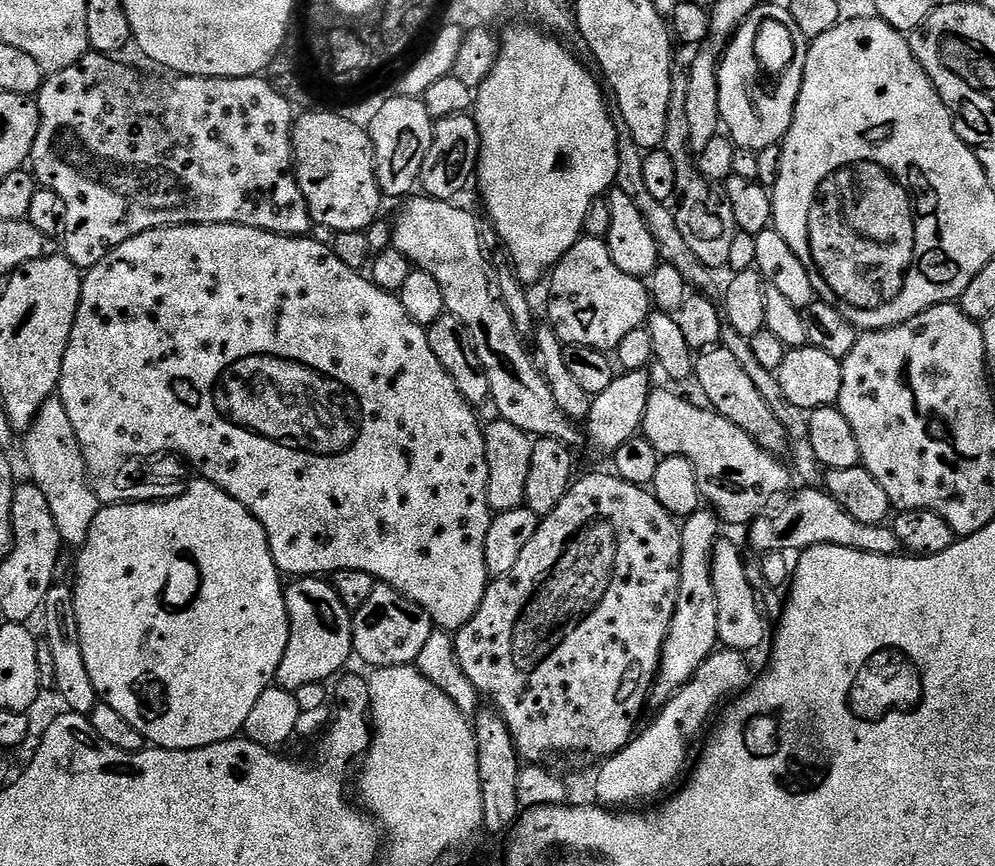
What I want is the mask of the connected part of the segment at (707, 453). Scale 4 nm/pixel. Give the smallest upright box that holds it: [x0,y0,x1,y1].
[642,387,793,526]

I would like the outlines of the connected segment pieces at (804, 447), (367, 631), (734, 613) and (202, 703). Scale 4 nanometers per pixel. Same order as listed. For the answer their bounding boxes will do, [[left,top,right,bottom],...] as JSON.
[[720,323,824,489],[352,583,434,669],[712,538,766,654],[74,480,290,750]]

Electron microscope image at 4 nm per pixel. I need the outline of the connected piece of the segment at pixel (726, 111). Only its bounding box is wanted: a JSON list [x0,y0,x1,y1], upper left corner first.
[718,2,809,153]

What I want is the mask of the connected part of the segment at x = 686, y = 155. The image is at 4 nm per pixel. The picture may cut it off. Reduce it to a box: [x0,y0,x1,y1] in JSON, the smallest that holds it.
[662,68,737,272]

